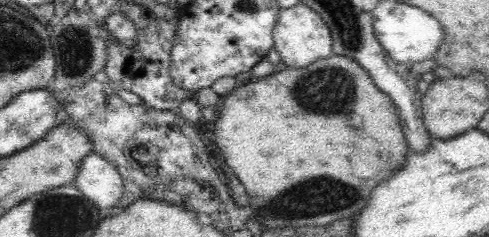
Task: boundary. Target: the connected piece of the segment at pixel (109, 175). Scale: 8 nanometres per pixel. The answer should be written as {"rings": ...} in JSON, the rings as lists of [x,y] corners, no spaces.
{"rings":[[[91,152],[78,167],[74,185],[97,209],[115,207],[122,198],[122,177],[105,157]]]}

